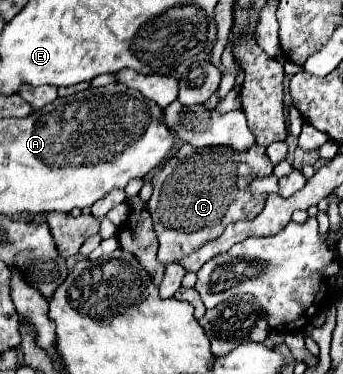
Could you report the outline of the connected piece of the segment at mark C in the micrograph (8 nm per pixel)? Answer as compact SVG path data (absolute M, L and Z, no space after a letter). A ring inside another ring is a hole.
M184 144L160 172L152 178L152 196L148 212L158 238L158 262L168 266L196 252L202 244L222 236L228 224L254 220L262 212L266 196L252 198L246 186L256 176L272 174L274 164L266 156L266 148L254 144L250 152L230 152L230 148L194 148Z

